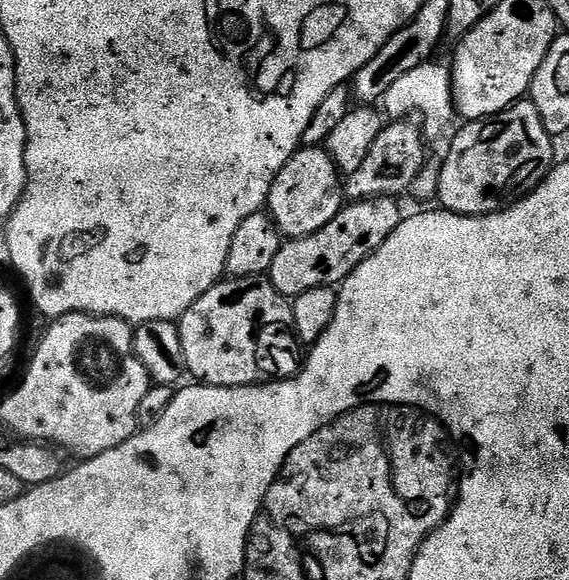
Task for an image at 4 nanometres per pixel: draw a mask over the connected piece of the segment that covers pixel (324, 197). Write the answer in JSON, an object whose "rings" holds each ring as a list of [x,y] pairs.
{"rings":[[[321,146],[299,148],[283,164],[271,184],[267,203],[267,213],[273,217],[273,223],[280,228],[286,239],[306,238],[323,224],[331,224],[343,205],[343,175],[331,160],[329,151]]]}

